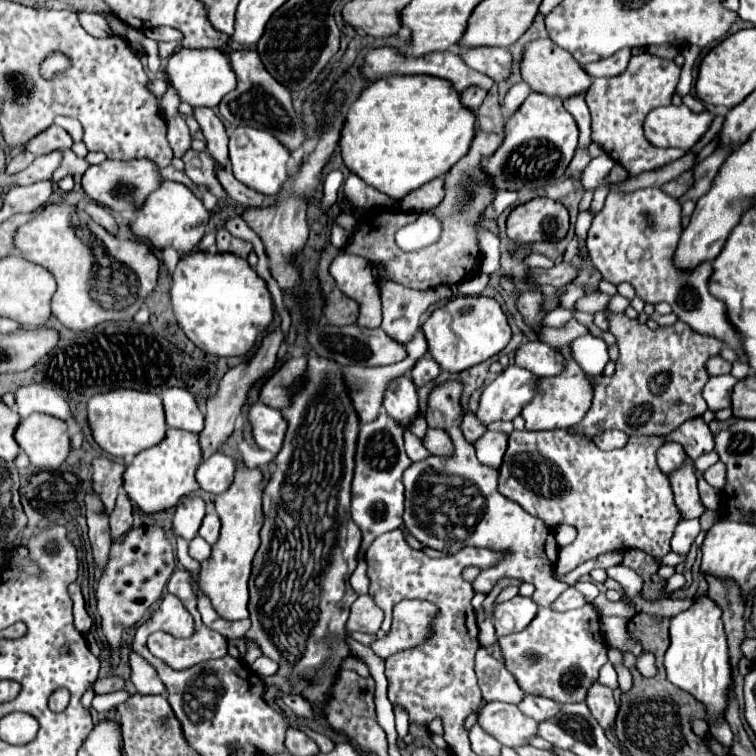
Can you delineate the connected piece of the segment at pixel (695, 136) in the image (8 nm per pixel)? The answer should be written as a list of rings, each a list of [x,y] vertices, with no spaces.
[[[684,105],[656,107],[644,121],[644,135],[656,147],[678,147],[690,151],[692,145],[708,131],[714,115],[706,109],[694,113]]]

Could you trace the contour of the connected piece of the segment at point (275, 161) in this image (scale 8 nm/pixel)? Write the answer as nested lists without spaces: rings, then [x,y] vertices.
[[[234,127],[230,131],[230,161],[232,161],[232,173],[234,177],[244,183],[246,187],[276,197],[284,181],[288,179],[288,149],[274,139],[268,131],[256,131],[254,127]]]

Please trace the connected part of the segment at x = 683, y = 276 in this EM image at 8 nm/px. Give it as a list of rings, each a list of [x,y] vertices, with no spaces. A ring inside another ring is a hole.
[[[640,189],[626,195],[608,193],[604,209],[592,219],[592,227],[588,231],[586,245],[590,259],[604,281],[612,285],[630,283],[644,303],[656,305],[666,301],[678,319],[688,323],[698,333],[724,339],[724,343],[742,357],[740,335],[732,331],[732,325],[724,313],[724,303],[718,303],[718,299],[714,299],[708,291],[712,265],[702,263],[692,273],[680,273],[672,263],[678,239],[682,235],[680,209],[680,203],[660,189]]]

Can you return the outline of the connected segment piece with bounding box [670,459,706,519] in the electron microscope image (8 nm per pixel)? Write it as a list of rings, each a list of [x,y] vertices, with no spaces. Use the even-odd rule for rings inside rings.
[[[686,459],[684,467],[670,475],[674,501],[680,511],[680,519],[694,519],[700,517],[706,507],[702,505],[696,489],[696,475],[694,475],[694,461]]]

